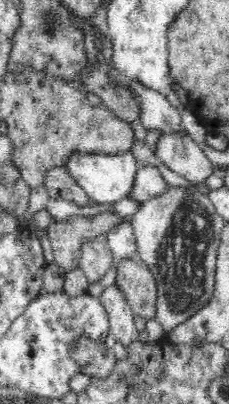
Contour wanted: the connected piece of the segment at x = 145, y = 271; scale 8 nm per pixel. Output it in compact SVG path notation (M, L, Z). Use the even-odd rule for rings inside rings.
M138 258L114 259L117 276L114 287L121 291L134 315L147 321L156 318L158 289L149 267Z

